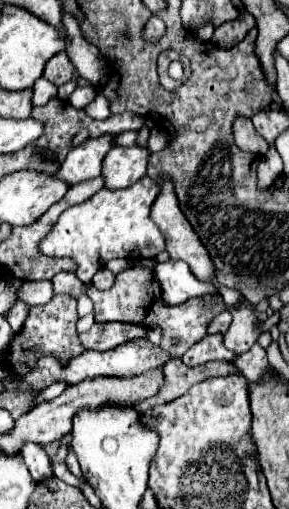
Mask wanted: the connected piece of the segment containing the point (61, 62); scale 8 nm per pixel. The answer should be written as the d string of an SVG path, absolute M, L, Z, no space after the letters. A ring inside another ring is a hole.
M65 52L55 54L43 70L43 78L47 78L49 82L53 82L55 86L61 86L65 82L69 82L73 78L73 64L69 60L69 56Z

